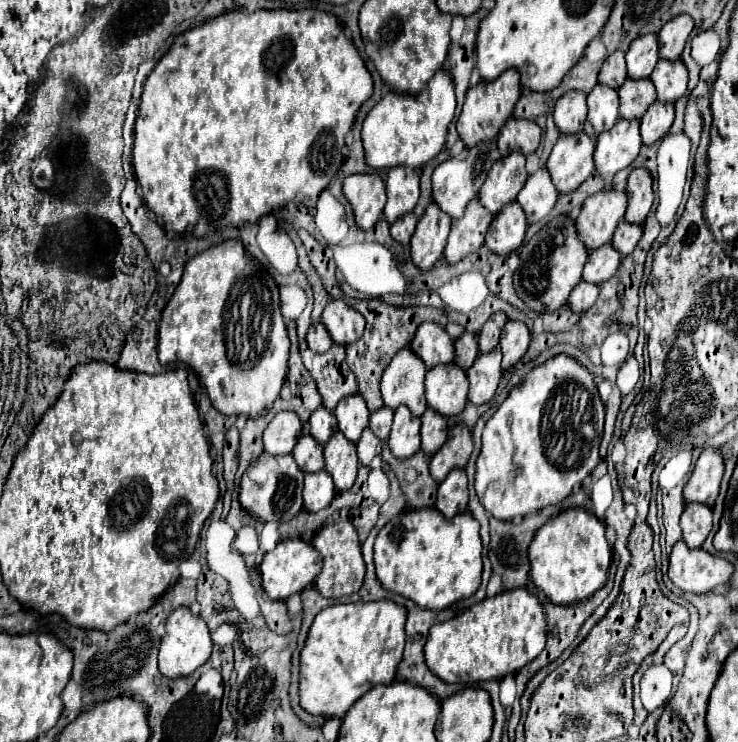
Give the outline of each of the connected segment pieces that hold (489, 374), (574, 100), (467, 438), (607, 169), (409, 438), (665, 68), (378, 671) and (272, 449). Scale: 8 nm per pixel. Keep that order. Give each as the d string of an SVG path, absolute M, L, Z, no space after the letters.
M496 347L490 353L478 355L476 363L466 371L470 381L470 393L468 393L470 403L484 405L494 397L502 377L500 361L502 361L502 355L500 355L500 349Z
M568 91L554 107L554 123L562 135L574 135L584 131L586 113L586 95L582 91Z
M458 423L450 429L448 439L444 443L444 447L430 459L430 475L432 479L436 479L438 483L444 481L444 477L460 467L464 469L470 453L472 453L472 433L468 431L468 427L464 423Z
M618 119L616 125L608 131L602 131L596 141L594 163L602 179L614 177L620 169L628 167L642 147L640 139L640 121Z
M404 405L394 411L388 447L398 459L408 459L420 449L420 419L416 419Z
M660 59L656 69L650 75L652 83L658 91L658 101L674 103L686 93L688 85L688 71L682 61L664 61Z
M370 601L370 603L346 603L346 605L330 605L326 607L324 611L320 611L308 631L308 639L306 639L306 645L300 653L300 705L304 711L308 711L310 715L314 717L338 717L342 719L346 715L346 711L368 691L372 689L374 685L388 685L394 681L394 675L396 675L396 667L402 659L402 653L404 653L404 619L406 619L406 611L404 607L396 605L394 601Z
M278 413L264 431L264 451L270 455L288 455L302 433L302 423L296 413Z

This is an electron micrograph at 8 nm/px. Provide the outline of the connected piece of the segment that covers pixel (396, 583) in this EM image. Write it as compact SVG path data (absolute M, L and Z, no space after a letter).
M434 507L404 511L392 523L386 523L384 529L378 533L374 543L374 563L376 575L384 589L400 593L412 599L420 607L428 607L432 611L440 611L450 607L460 599L468 599L480 587L482 575L482 541L480 541L480 525L472 519L470 513L460 513L452 519L446 519Z

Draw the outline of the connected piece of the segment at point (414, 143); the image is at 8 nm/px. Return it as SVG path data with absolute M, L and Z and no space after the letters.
M440 69L428 81L426 89L418 95L400 95L388 91L378 105L370 109L362 127L362 145L366 155L366 165L372 169L390 167L410 167L420 171L430 159L434 159L446 145L446 131L454 119L456 97L450 75Z

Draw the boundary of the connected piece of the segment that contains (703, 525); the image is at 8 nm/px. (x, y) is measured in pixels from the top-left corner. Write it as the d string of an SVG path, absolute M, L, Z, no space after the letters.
M686 503L680 527L686 545L690 549L700 549L712 529L712 509L702 503Z

